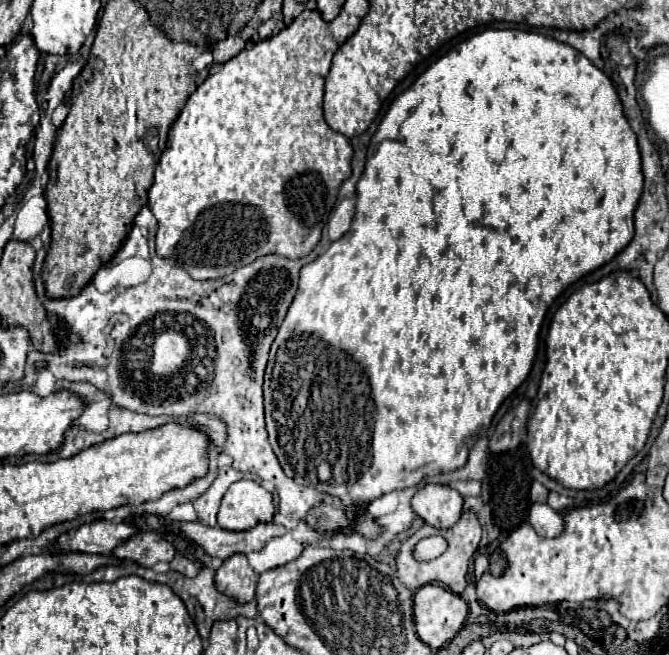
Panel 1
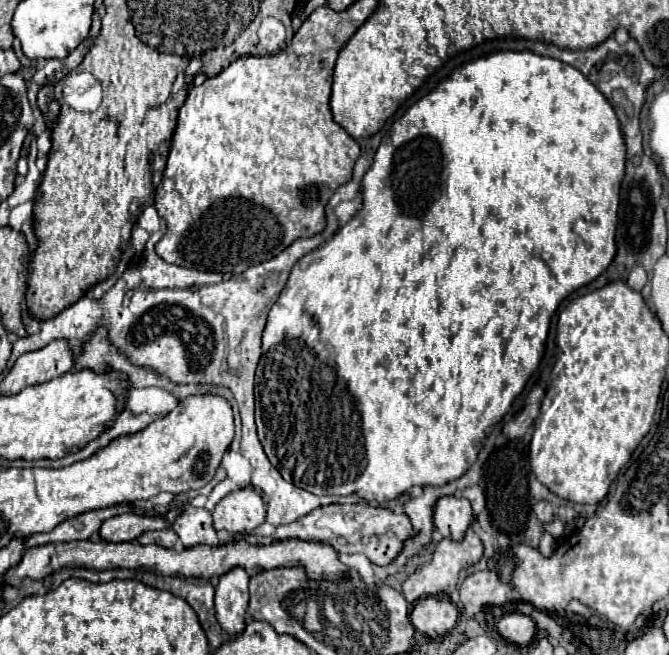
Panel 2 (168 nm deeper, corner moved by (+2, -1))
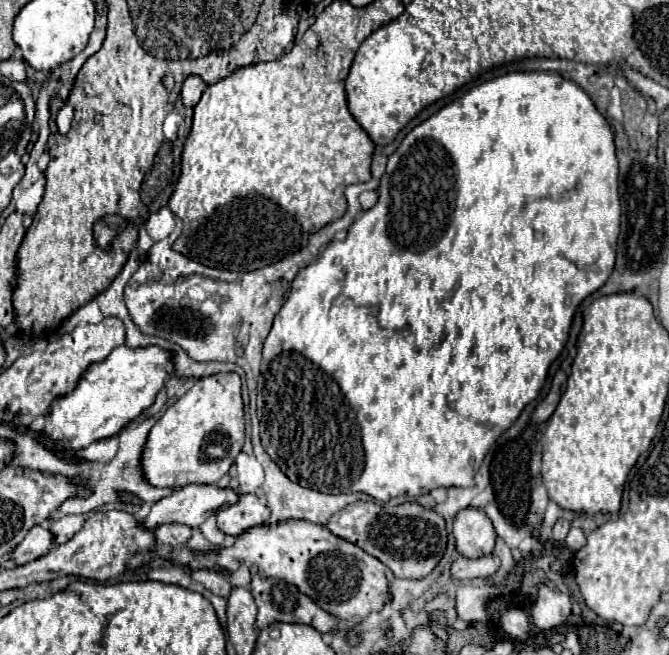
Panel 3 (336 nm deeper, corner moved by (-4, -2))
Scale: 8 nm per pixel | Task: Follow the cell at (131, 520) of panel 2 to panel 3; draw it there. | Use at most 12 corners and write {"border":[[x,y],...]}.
{"border":[[188,484],[152,504],[144,526],[198,528],[238,492]]}

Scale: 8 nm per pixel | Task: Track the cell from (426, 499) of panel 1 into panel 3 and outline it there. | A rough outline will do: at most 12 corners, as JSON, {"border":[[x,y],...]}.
{"border":[[460,510],[456,550],[464,558],[494,552],[496,532],[482,510]]}

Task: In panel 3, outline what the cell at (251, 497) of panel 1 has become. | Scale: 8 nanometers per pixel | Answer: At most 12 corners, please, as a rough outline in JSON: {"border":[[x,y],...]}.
{"border":[[252,494],[216,514],[224,534],[262,526],[270,510]]}

